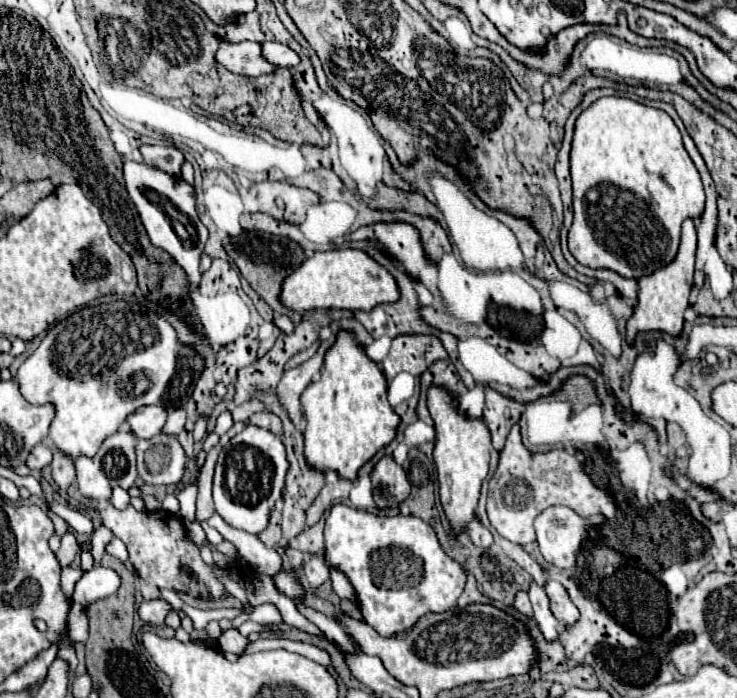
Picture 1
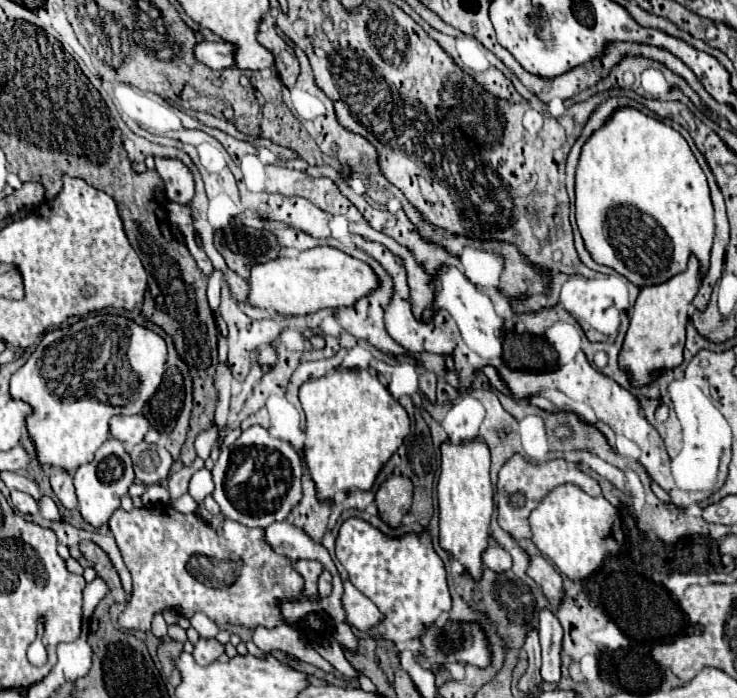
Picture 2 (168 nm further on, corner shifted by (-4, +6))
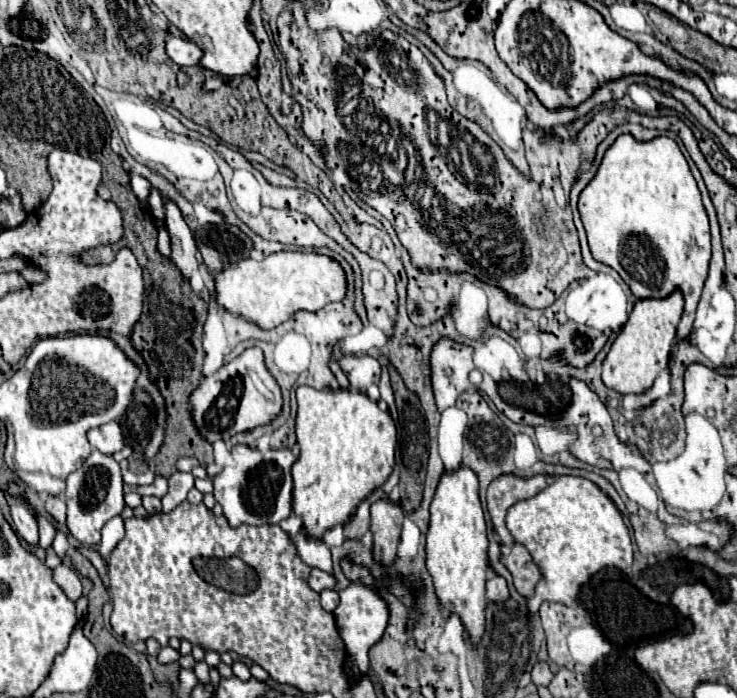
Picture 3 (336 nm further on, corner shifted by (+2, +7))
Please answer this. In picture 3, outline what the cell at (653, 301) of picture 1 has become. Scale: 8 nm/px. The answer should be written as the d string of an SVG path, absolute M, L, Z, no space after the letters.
M673 290L667 298L649 298L637 300L629 320L617 334L611 350L603 362L603 382L607 388L617 390L619 394L637 394L653 386L659 372L667 370L671 346L677 340L677 324L683 314L683 296L681 290Z

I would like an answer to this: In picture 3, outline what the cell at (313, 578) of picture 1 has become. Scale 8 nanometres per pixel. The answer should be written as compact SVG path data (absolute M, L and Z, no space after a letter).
M321 590L319 592L319 596L321 596L321 606L327 610L327 612L333 612L333 608L337 606L337 600L339 600L339 596L337 596L337 590Z

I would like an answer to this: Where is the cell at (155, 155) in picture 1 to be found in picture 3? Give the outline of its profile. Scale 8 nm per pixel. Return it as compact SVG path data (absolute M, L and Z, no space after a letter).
M173 200L165 202L165 224L171 234L171 248L173 248L171 258L177 264L177 268L181 270L181 274L185 278L189 278L191 272L197 270L197 264L199 264L197 262L197 246L195 246L189 226L183 220L179 206Z

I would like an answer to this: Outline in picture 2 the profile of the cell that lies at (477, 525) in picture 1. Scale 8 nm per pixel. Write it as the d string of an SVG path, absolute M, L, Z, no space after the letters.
M491 539L487 553L483 553L483 563L495 573L505 573L511 569L511 555Z

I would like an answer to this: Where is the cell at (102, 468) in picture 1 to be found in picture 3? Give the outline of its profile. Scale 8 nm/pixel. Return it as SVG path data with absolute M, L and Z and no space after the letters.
M93 450L91 456L85 460L85 464L69 474L67 478L67 528L73 538L77 538L81 544L95 546L101 540L101 528L115 516L121 514L125 508L123 498L123 476L119 462L113 456L105 456L103 452Z

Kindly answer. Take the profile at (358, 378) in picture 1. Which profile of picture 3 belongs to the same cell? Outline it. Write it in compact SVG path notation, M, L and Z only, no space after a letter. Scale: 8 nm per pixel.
M297 388L297 444L301 454L291 468L293 474L293 512L301 514L305 532L309 536L321 538L323 532L335 524L345 524L351 512L357 508L361 500L365 500L377 486L381 486L391 470L393 470L393 452L397 444L397 428L389 410L379 408L375 400L371 400L363 392L355 390L331 390L331 388Z

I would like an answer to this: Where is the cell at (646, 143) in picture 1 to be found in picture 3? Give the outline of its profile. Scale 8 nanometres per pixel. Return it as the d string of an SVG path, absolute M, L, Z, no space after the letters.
M629 132L617 136L617 140L605 150L595 176L579 194L579 214L587 232L593 258L619 272L619 276L627 282L637 300L665 298L675 288L681 288L685 298L685 312L679 322L677 338L687 338L695 320L695 308L703 290L703 282L707 278L711 242L709 218L701 202L701 192L677 142L667 136L637 140Z

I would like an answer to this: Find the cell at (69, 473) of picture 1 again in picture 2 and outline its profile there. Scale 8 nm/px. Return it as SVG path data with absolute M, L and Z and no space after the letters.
M53 469L49 475L49 481L51 481L51 489L57 495L57 499L61 501L61 505L65 509L75 509L77 501L75 501L75 487L73 487L71 475L63 473L59 469Z

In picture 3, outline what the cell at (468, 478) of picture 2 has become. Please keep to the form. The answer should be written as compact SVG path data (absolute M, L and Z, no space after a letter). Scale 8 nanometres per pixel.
M471 468L443 472L433 502L427 532L427 568L435 582L435 592L447 614L457 614L473 644L479 642L485 624L485 580L487 580L487 526L479 500L479 480Z

